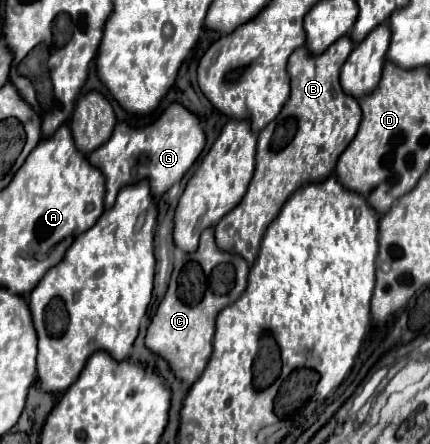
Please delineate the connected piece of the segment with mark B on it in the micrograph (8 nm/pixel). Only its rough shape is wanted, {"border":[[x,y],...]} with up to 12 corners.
{"border":[[352,40],[288,58],[290,98],[258,134],[244,200],[214,228],[254,264],[296,188],[326,180],[356,136],[338,80]]}

